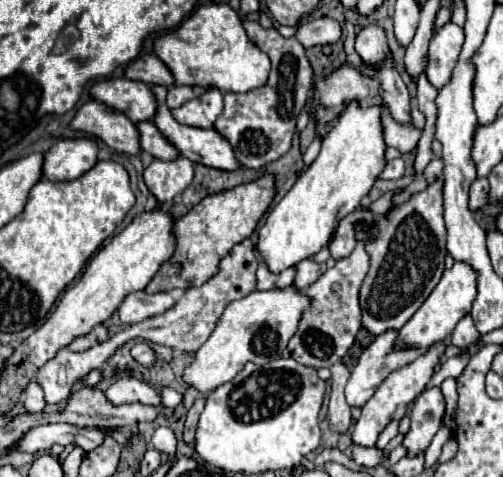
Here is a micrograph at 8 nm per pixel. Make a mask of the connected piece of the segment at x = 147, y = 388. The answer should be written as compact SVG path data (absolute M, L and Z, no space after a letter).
M122 377L118 379L108 391L106 399L112 405L124 405L124 403L142 403L142 405L162 405L158 389L152 385L132 379L132 377Z

